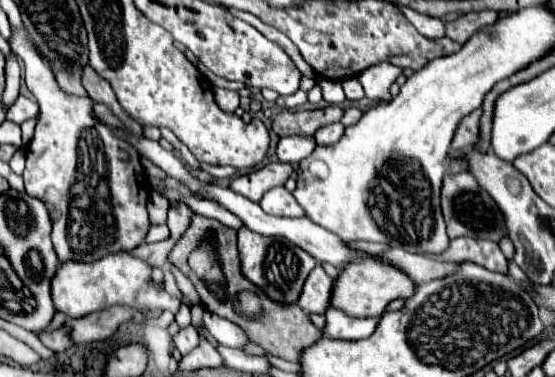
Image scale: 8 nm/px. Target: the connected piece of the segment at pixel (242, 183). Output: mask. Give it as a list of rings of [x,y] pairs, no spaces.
[[[280,161],[268,163],[258,171],[230,179],[230,189],[234,193],[240,193],[240,195],[248,197],[250,201],[258,203],[260,197],[264,197],[266,191],[284,185],[288,181],[288,177],[292,175],[292,171],[294,169],[292,169],[290,163],[280,163]]]

